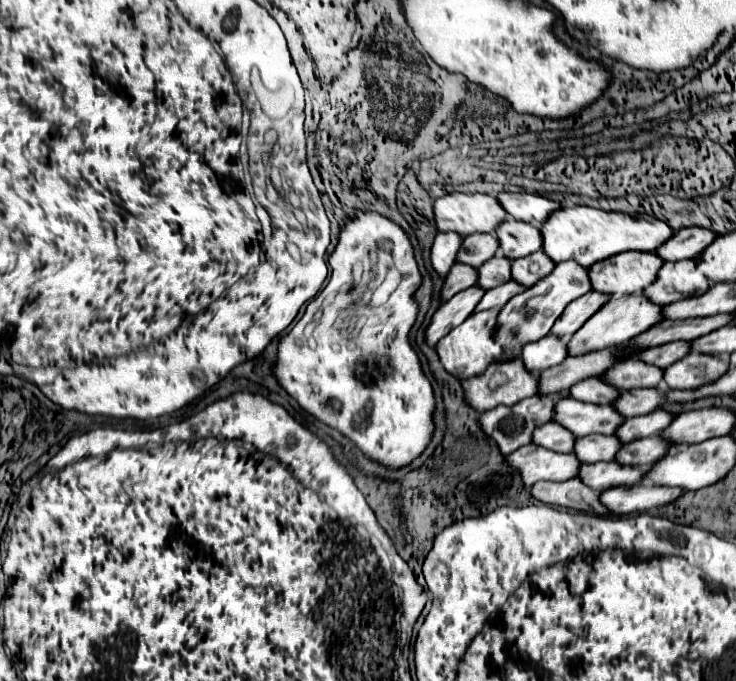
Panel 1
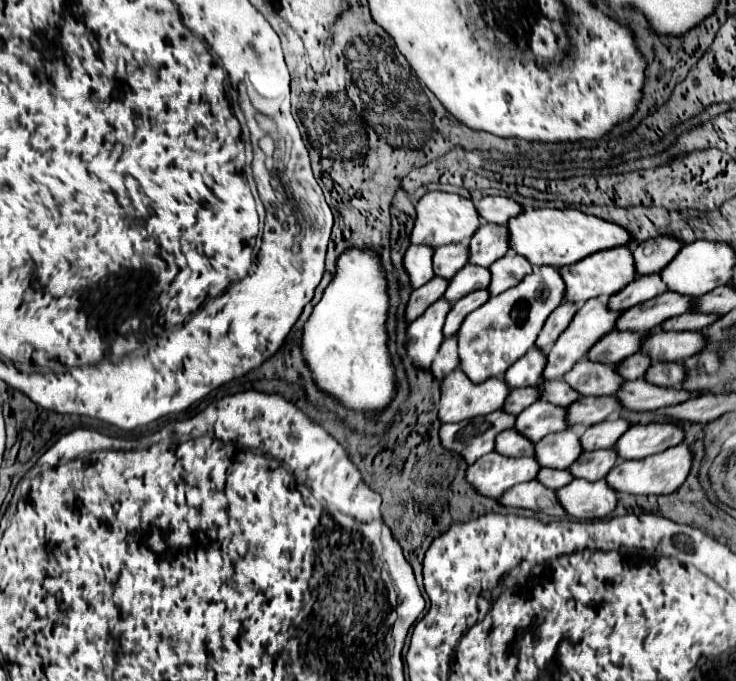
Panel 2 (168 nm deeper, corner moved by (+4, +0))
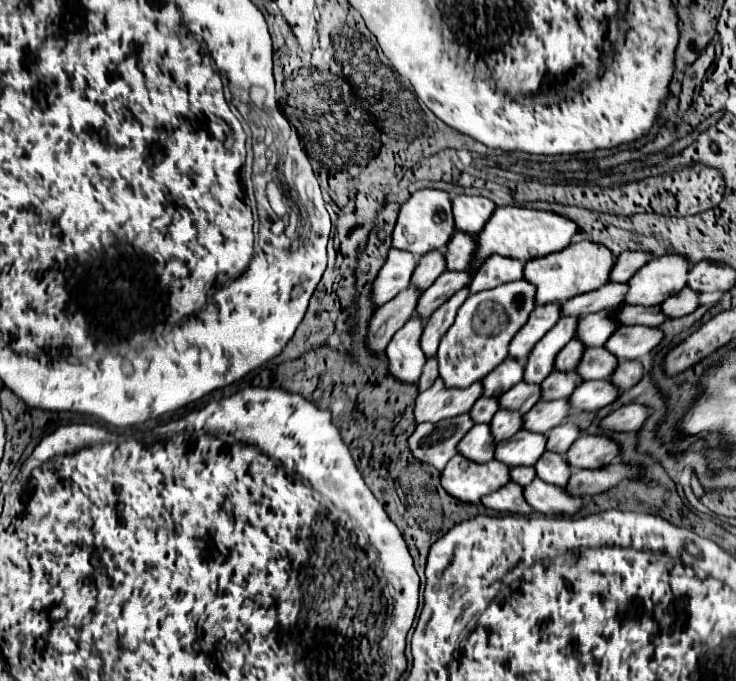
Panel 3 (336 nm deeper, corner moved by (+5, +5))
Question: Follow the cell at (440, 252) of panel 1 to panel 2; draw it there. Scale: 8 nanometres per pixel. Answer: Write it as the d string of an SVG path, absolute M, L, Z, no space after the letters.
M410 246L404 254L404 270L410 280L410 288L420 288L428 280L434 278L432 272L432 254L434 250L428 246Z

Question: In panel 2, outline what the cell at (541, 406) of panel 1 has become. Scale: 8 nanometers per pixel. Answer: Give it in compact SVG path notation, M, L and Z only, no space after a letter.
M496 410L486 416L476 416L462 420L458 424L440 426L440 444L442 448L462 456L466 464L472 464L480 456L494 450L494 438L498 432L514 428L516 416L510 416L502 410Z

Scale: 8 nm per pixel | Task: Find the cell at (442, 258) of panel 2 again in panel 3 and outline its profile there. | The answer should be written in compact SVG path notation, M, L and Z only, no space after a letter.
M441 249L431 251L423 257L419 257L419 265L415 269L415 275L411 277L411 285L419 287L421 291L431 287L433 281L447 269L445 265L445 253Z

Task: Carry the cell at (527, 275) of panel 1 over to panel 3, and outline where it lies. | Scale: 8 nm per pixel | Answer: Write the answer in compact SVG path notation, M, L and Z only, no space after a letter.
M489 255L487 259L483 259L483 263L479 265L469 291L477 293L483 289L493 289L499 287L503 283L509 281L519 281L523 279L523 263L511 257L503 257L503 255Z

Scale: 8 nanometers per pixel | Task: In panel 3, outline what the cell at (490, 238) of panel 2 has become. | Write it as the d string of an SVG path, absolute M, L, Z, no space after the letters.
M457 231L451 239L451 245L447 245L447 269L449 271L465 271L471 267L473 257L477 251L477 237L471 233Z

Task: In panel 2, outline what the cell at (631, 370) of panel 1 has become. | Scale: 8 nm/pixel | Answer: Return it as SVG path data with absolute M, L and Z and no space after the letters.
M578 360L564 380L580 396L610 396L624 382L612 364L594 364L590 360Z

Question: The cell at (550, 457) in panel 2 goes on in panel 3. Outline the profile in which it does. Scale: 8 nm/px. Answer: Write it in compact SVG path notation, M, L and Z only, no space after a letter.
M519 431L515 439L499 443L495 459L507 463L509 467L535 465L545 451L547 451L547 435L533 431Z

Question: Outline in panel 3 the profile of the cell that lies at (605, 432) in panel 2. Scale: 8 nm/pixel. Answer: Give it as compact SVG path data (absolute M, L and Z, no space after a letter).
M571 421L567 423L561 423L559 427L555 427L555 431L547 433L549 437L549 443L547 443L547 449L549 451L555 451L555 453L563 453L563 451L569 451L571 445L583 435L583 431L573 425Z

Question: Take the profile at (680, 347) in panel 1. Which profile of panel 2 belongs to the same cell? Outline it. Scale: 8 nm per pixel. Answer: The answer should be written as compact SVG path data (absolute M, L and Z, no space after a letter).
M636 352L636 354L628 356L628 360L622 360L620 364L616 364L616 368L620 368L620 376L624 376L624 380L642 378L648 366L650 366L650 358L640 352Z

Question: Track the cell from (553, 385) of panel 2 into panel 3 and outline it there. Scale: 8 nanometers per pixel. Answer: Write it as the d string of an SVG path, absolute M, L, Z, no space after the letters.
M517 383L511 391L503 393L503 407L501 409L515 409L515 411L529 411L541 401L541 385L535 383Z

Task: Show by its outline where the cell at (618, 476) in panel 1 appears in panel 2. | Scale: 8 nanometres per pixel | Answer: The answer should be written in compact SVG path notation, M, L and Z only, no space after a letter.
M540 468L540 472L538 472L538 476L536 476L544 486L548 486L548 488L562 488L562 486L566 486L570 480L572 480L572 476L566 472L566 470L556 470L556 468Z

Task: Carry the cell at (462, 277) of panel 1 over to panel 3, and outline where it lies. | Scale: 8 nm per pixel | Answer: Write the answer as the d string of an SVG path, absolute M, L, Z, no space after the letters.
M411 285L405 291L401 291L395 299L387 301L375 311L371 319L371 327L369 327L369 347L373 351L385 351L391 337L415 313L419 297L421 297L421 291L415 285Z

